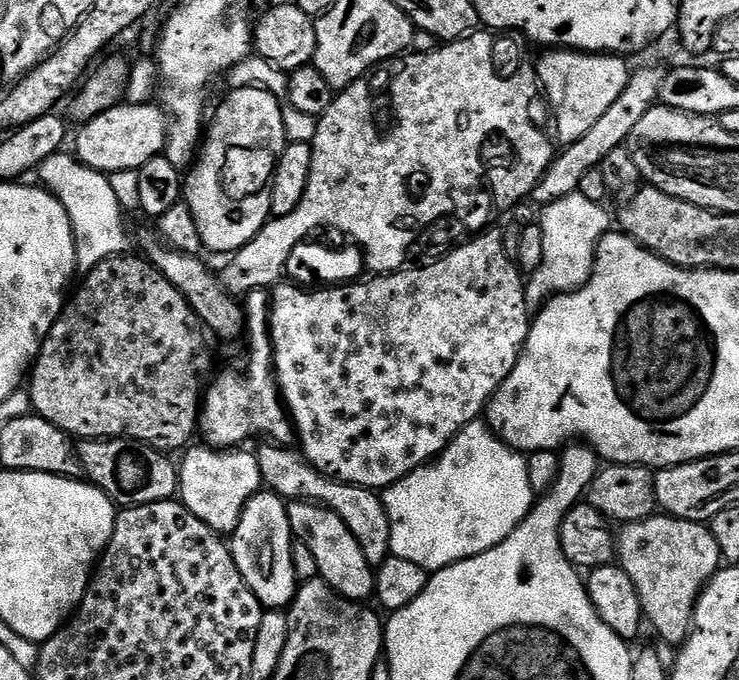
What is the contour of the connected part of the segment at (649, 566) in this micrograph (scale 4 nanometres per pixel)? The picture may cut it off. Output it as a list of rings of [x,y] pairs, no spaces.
[[[653,514],[646,520],[625,524],[616,537],[619,567],[630,574],[638,590],[644,619],[668,644],[685,644],[692,632],[692,616],[704,587],[722,567],[718,542],[711,527],[699,520],[680,520],[667,514]]]

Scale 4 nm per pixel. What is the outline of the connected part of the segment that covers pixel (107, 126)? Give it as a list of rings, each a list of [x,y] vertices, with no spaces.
[[[155,103],[115,104],[110,110],[98,114],[98,118],[94,118],[89,124],[79,125],[80,133],[76,136],[74,155],[90,170],[105,174],[137,171],[146,166],[150,158],[163,153],[164,143],[168,141],[169,123],[169,117],[163,107]]]

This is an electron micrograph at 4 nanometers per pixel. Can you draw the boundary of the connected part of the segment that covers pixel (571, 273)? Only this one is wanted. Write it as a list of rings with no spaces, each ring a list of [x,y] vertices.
[[[579,191],[543,209],[544,217],[538,220],[542,230],[542,266],[527,277],[529,305],[540,306],[553,296],[577,292],[592,277],[600,240],[610,230],[610,212],[608,216],[606,209],[604,204],[590,202]]]

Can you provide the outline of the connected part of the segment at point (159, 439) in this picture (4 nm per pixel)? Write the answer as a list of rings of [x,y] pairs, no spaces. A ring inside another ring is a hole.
[[[121,254],[106,258],[102,262],[98,262],[98,266],[94,266],[94,270],[90,270],[83,277],[84,285],[76,293],[74,293],[75,291],[71,293],[70,299],[64,305],[64,311],[56,319],[56,325],[49,330],[47,336],[43,337],[40,355],[37,356],[36,363],[30,369],[30,379],[27,381],[26,391],[32,403],[31,411],[46,422],[58,426],[58,430],[62,430],[70,438],[80,436],[81,441],[123,438],[136,440],[140,444],[149,444],[154,450],[165,454],[173,454],[172,452],[176,451],[179,453],[181,450],[187,449],[195,441],[192,439],[197,439],[198,436],[202,397],[206,391],[204,371],[208,368],[208,356],[204,353],[203,346],[200,345],[199,334],[192,332],[194,313],[189,308],[184,295],[174,286],[170,286],[167,278],[153,264],[148,263],[147,259],[141,258],[139,255],[136,255],[137,257],[132,255]]]

